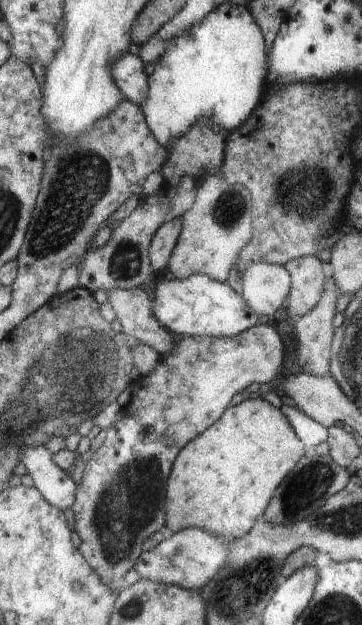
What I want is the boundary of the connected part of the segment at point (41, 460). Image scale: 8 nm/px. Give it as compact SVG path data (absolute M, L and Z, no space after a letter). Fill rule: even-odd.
M45 446L25 448L21 462L34 478L36 487L50 505L60 509L70 509L75 502L77 485L71 479L69 472L65 472L54 461L51 449Z

